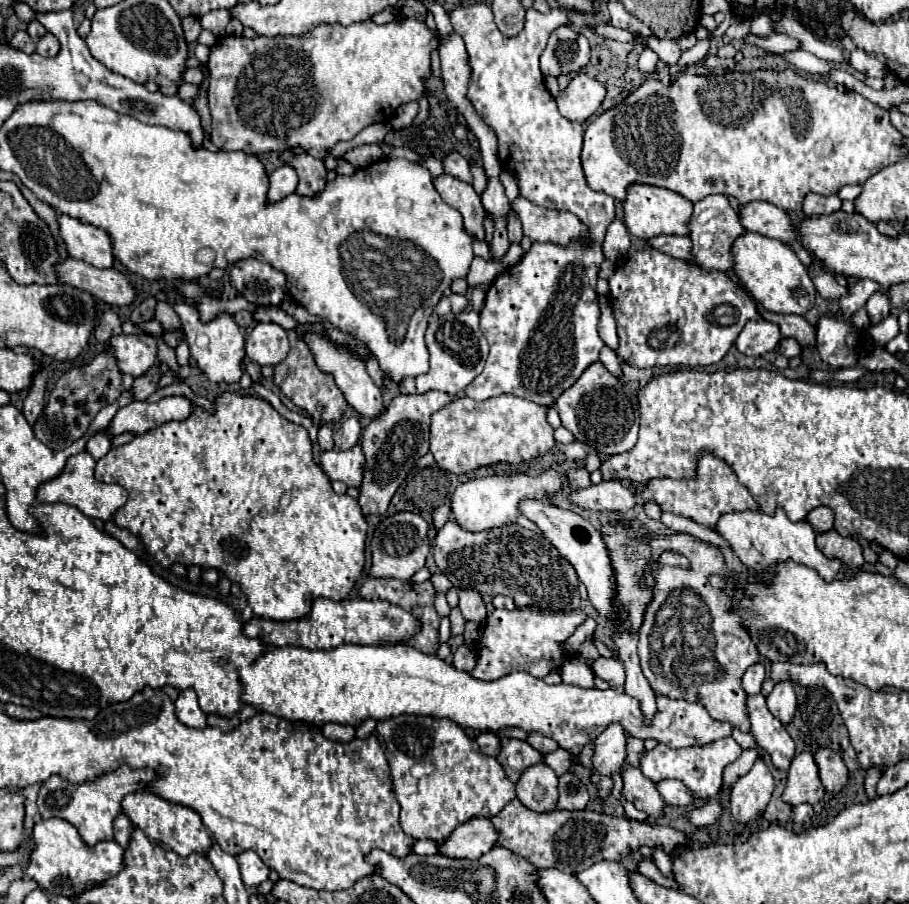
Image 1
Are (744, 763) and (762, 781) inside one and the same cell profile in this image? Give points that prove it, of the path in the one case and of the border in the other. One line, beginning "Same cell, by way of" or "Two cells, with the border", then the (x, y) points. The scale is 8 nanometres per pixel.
Two cells, with the border (729, 788), (740, 777), (746, 775), (754, 766), (754, 763), (761, 758)

